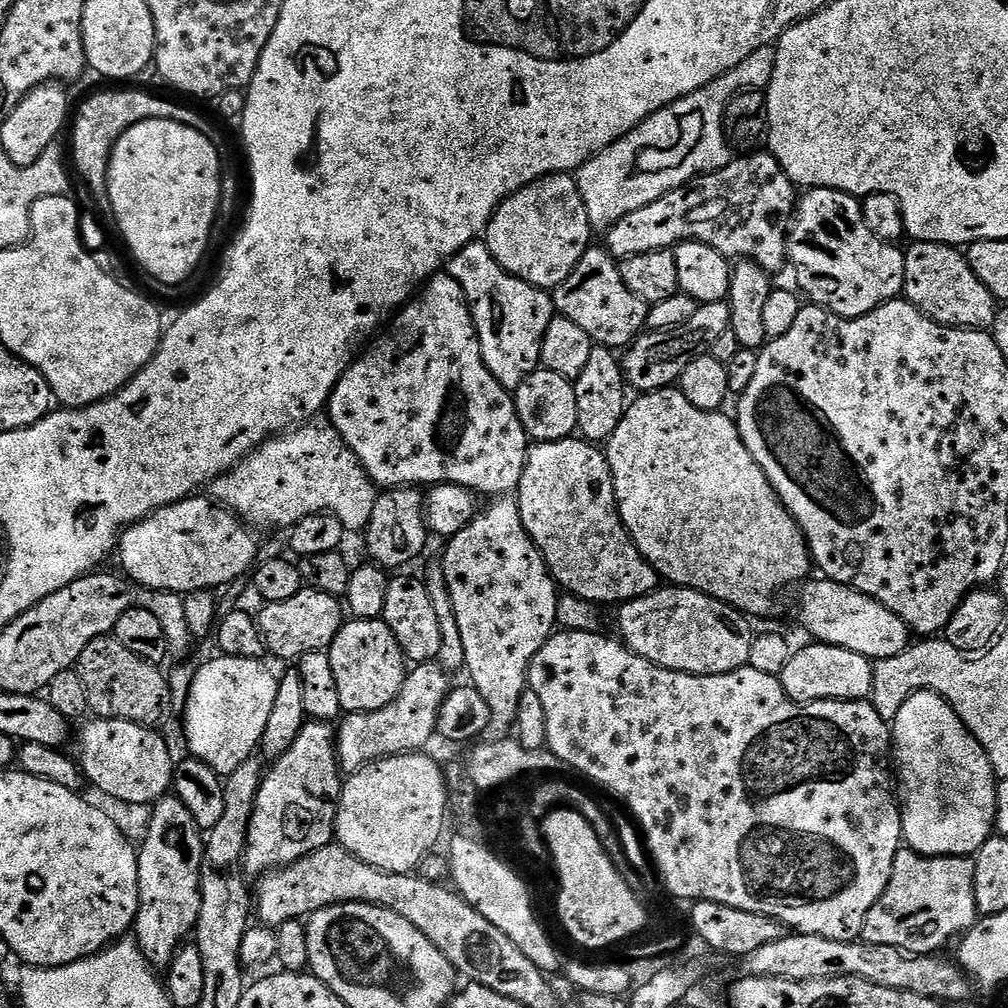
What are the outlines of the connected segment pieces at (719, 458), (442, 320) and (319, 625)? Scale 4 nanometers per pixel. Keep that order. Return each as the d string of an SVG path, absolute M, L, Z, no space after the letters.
M676 386L637 395L625 407L622 422L618 422L618 430L614 430L614 434L606 442L606 455L608 465L612 468L616 503L620 505L620 517L630 538L636 543L641 554L654 566L654 570L663 579L664 576L668 579L665 581L669 585L677 588L693 588L704 592L707 596L718 598L752 618L768 616L776 604L776 595L783 588L790 587L791 584L798 583L797 585L799 585L801 582L807 581L809 579L808 571L813 571L814 565L808 550L808 543L804 541L804 532L798 526L798 522L788 513L787 506L782 503L780 495L766 478L762 466L758 466L758 462L754 462L754 454L750 454L750 450L746 450L740 432L736 429L735 419L731 415L724 415L723 411L698 410L698 406L690 403Z
M437 274L423 285L419 295L409 300L403 308L395 313L387 331L371 347L361 351L356 359L348 365L348 369L340 375L339 382L334 386L332 397L328 400L326 416L336 427L338 434L342 434L346 446L350 446L353 454L360 459L372 483L380 490L434 484L457 484L458 486L466 486L471 492L477 493L481 497L504 496L507 492L515 493L519 489L520 479L528 461L530 441L516 413L513 393L501 386L494 378L494 374L490 374L490 370L484 364L480 339L472 321L472 312L468 309L466 294L462 290L462 286L458 286L458 282L454 282L454 278L447 274Z
M307 586L301 587L294 598L286 598L286 602L264 604L261 609L258 623L265 649L280 660L292 660L288 662L296 662L306 654L328 649L346 622L345 605L337 597L322 594L322 590Z

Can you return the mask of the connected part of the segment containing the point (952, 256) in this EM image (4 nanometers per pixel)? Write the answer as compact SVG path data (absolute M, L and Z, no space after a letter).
M917 240L903 249L904 275L903 299L934 322L950 328L993 327L998 311L998 301L986 285L974 274L967 255L951 244L935 244Z

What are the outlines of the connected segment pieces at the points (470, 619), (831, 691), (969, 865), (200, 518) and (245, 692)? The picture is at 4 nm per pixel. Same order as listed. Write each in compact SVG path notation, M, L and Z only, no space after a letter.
M515 499L512 500L496 500L488 509L481 511L475 518L474 522L470 522L470 526L466 526L466 530L462 530L458 535L451 537L447 541L448 549L444 552L444 568L442 575L448 586L448 592L452 596L454 616L457 618L459 633L462 634L462 646L459 651L464 655L464 664L468 667L467 678L470 684L476 688L481 694L483 701L490 706L490 714L492 715L491 731L496 734L504 734L504 732L513 727L516 723L516 715L518 714L518 702L522 698L522 694L528 688L528 667L532 665L532 660L538 654L538 650L542 650L542 646L546 646L546 642L557 631L556 611L558 610L558 585L553 580L552 575L548 573L546 562L542 558L542 554L536 549L536 544L530 537L526 526L522 526L522 518L520 517L520 505Z
M808 642L805 648L797 647L793 651L790 662L786 662L779 677L788 697L799 704L815 700L868 700L874 690L875 669L873 661L862 654L854 654L854 650Z
M907 846L901 847L894 858L894 870L882 898L878 898L878 902L870 906L870 914L866 914L864 943L907 949L908 939L928 927L973 928L978 919L974 894L975 865L971 856L923 856Z
M197 494L159 508L127 529L118 545L118 557L123 575L141 589L179 594L212 592L257 567L260 544L255 535L235 512L229 512L207 495Z
M223 654L217 657L217 660L206 661L197 670L196 677L188 688L188 701L184 704L184 740L192 751L189 753L195 759L206 762L206 766L227 778L231 772L238 770L238 766L242 766L242 762L253 759L254 753L261 747L263 731L266 730L279 686L277 677L272 677L271 670L260 660L234 658Z

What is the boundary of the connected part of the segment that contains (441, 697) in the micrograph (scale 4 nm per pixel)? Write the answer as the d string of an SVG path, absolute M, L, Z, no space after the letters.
M439 663L417 664L409 671L404 680L402 690L390 706L382 706L382 710L373 712L349 712L339 721L336 728L336 757L340 759L340 767L345 773L357 772L359 768L365 768L375 760L382 760L385 756L407 756L410 752L420 752L432 738L437 735L436 723L439 720L439 712L448 698L449 692L454 688L453 682L448 681L446 673L440 669Z

